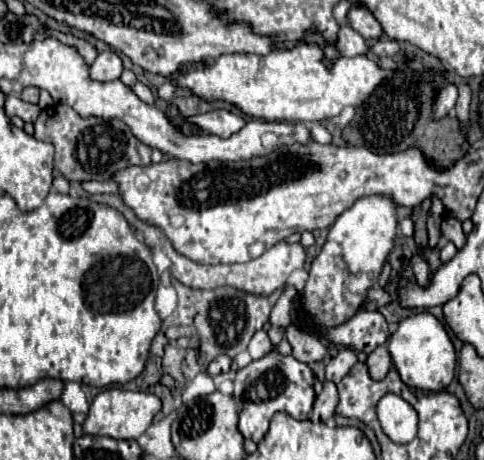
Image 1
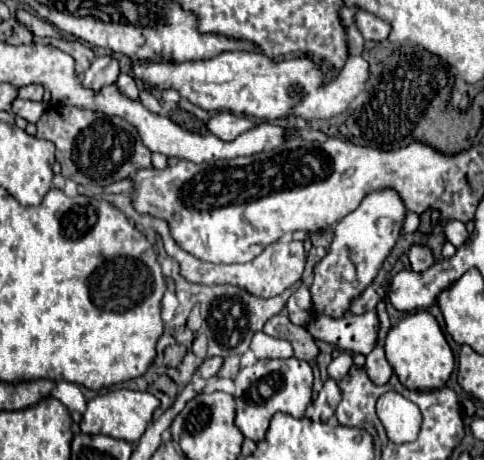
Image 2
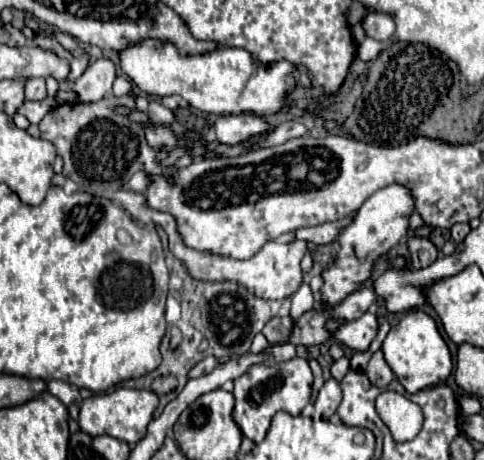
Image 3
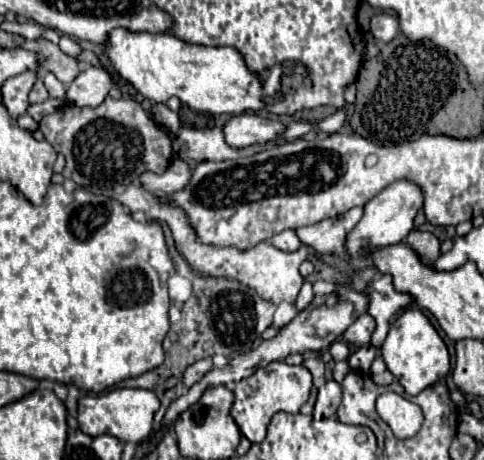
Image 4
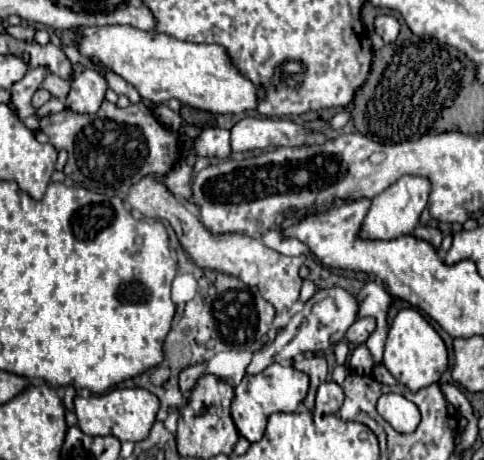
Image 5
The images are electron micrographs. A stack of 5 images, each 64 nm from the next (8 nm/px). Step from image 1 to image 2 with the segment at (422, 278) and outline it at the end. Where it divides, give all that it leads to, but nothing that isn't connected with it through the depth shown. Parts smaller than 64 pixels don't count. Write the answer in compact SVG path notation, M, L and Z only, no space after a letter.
M412 246L410 252L408 252L408 258L410 258L414 272L424 272L434 264L432 252L426 246Z

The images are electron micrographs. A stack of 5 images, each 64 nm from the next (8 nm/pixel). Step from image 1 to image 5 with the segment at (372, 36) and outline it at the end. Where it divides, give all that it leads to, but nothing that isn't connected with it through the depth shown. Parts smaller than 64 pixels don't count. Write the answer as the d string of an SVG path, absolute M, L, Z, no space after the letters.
M382 14L382 16L376 16L374 20L374 30L376 34L388 44L388 42L394 42L398 32L400 32L400 22L394 18L394 16L388 16L388 14Z

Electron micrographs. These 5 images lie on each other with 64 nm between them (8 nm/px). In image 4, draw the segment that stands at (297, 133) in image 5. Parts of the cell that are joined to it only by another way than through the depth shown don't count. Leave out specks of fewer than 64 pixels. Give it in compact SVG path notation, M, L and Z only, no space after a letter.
M256 114L232 116L222 126L224 140L230 148L244 148L256 142L268 142L282 130L284 130L282 122L256 116Z

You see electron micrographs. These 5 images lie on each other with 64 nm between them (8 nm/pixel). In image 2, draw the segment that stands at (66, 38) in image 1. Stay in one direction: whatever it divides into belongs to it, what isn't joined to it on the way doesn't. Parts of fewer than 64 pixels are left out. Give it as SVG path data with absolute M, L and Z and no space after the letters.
M44 38L44 42L54 44L54 46L58 46L58 48L64 50L64 52L70 52L70 54L74 56L74 60L76 60L76 70L78 70L78 74L86 72L88 66L92 64L92 60L96 58L94 52L92 52L92 48L90 48L88 44L78 42L78 40L66 40L66 38Z

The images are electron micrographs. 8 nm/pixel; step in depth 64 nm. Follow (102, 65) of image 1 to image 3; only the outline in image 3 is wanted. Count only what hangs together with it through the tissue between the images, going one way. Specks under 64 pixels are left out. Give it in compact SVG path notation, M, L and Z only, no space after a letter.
M108 58L94 60L86 72L72 82L72 90L78 94L80 102L98 102L106 92L112 90L112 82L116 80L116 66Z

